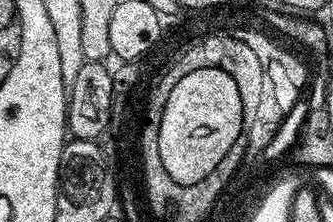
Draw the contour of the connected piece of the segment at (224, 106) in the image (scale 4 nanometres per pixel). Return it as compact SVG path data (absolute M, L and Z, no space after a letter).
M218 68L192 70L182 76L170 93L158 132L158 153L166 172L183 186L198 182L222 161L230 146L242 136L242 114L238 87L232 77Z

